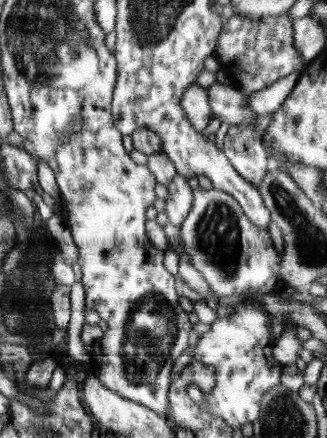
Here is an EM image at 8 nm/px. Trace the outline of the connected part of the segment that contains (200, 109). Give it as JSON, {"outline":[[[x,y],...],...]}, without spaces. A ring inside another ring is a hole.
{"outline":[[[197,83],[187,88],[181,98],[181,107],[198,132],[203,131],[214,116],[209,105],[208,91]]]}

